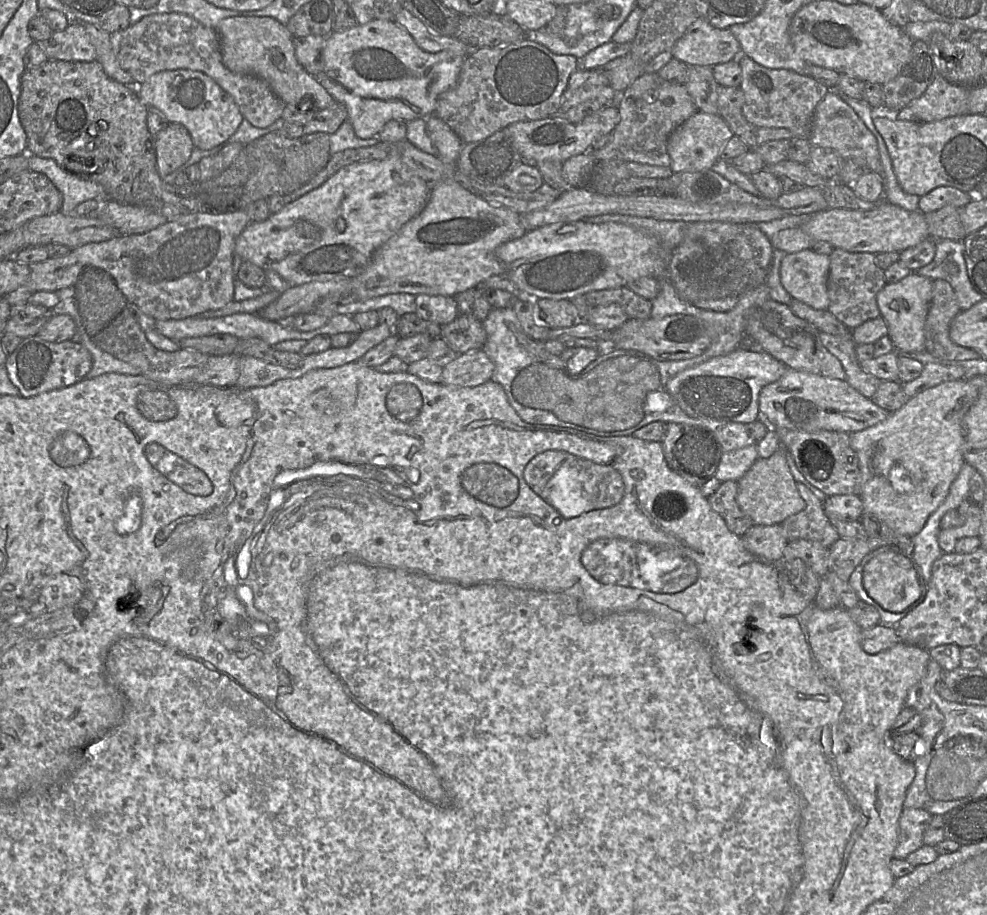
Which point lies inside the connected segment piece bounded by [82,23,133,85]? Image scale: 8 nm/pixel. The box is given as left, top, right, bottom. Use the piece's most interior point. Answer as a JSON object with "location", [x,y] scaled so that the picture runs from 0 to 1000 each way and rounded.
{"location":[101,43]}

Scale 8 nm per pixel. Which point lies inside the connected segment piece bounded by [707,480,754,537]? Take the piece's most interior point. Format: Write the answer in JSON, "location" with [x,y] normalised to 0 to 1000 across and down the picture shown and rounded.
{"location":[734,549]}

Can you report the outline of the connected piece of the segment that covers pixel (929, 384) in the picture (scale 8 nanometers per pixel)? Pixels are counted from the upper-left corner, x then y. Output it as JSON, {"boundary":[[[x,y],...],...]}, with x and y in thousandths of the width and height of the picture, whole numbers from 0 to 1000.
{"boundary":[[[940,397],[936,399],[933,410],[923,417],[914,419],[920,435],[931,431],[955,417],[973,415],[980,412],[980,405],[974,400]]]}

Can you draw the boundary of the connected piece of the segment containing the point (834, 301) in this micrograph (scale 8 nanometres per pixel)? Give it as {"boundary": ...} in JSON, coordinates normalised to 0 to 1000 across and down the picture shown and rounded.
{"boundary":[[[845,271],[840,279],[841,293],[838,305],[839,340],[858,358],[864,361],[875,352],[890,348],[892,340],[888,323],[898,311],[896,296],[888,289],[883,277],[859,275]]]}

